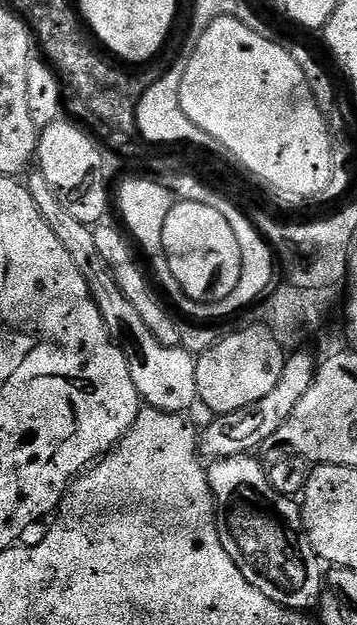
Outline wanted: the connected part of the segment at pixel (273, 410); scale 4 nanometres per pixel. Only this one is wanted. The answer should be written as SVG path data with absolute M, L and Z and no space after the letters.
M292 352L284 360L281 379L277 379L277 387L273 387L273 391L269 391L269 395L265 395L265 399L261 399L255 405L252 405L250 409L238 409L232 413L218 414L214 418L215 422L204 433L202 430L201 436L198 438L198 443L204 458L222 459L225 457L245 457L254 454L273 435L277 435L277 431L281 431L281 427L285 427L285 422L289 420L289 415L293 415L297 403L301 403L302 397L305 396L305 391L309 391L309 387L313 387L313 383L315 382L317 360L315 361L313 354L305 352Z

